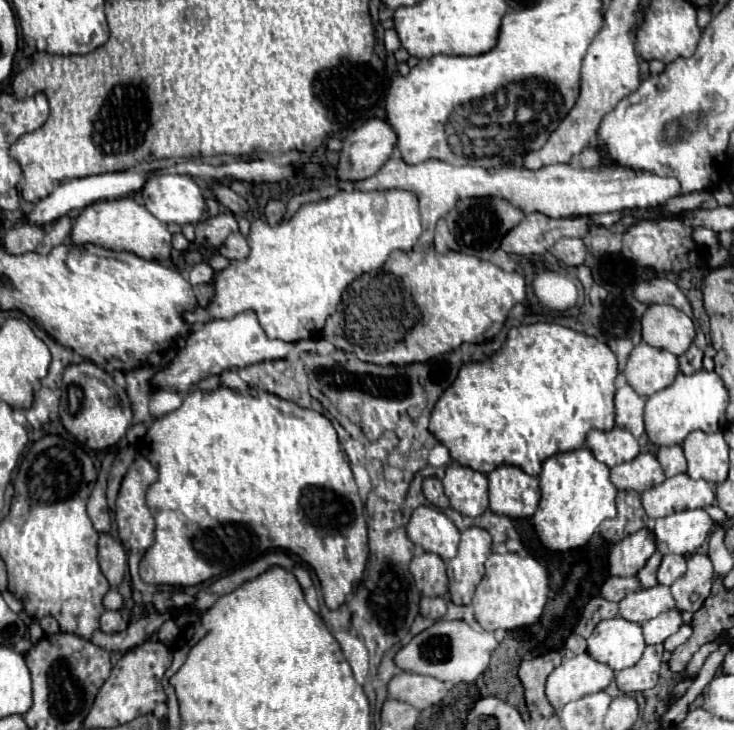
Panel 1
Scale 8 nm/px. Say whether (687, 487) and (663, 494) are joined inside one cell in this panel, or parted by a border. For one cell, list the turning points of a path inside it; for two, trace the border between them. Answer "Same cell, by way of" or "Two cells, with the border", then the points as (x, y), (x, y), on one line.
Same cell, by way of (674, 492)

